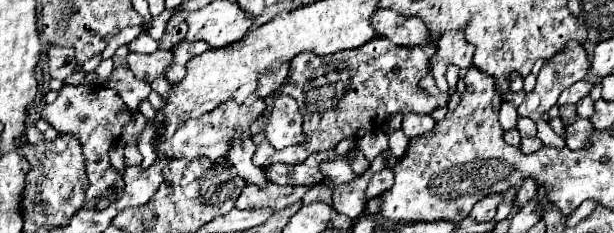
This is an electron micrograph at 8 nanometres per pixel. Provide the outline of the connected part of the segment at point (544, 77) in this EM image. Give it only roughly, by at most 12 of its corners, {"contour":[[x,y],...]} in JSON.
{"contour":[[584,43],[568,45],[540,69],[518,115],[538,121],[560,91],[588,75]]}

